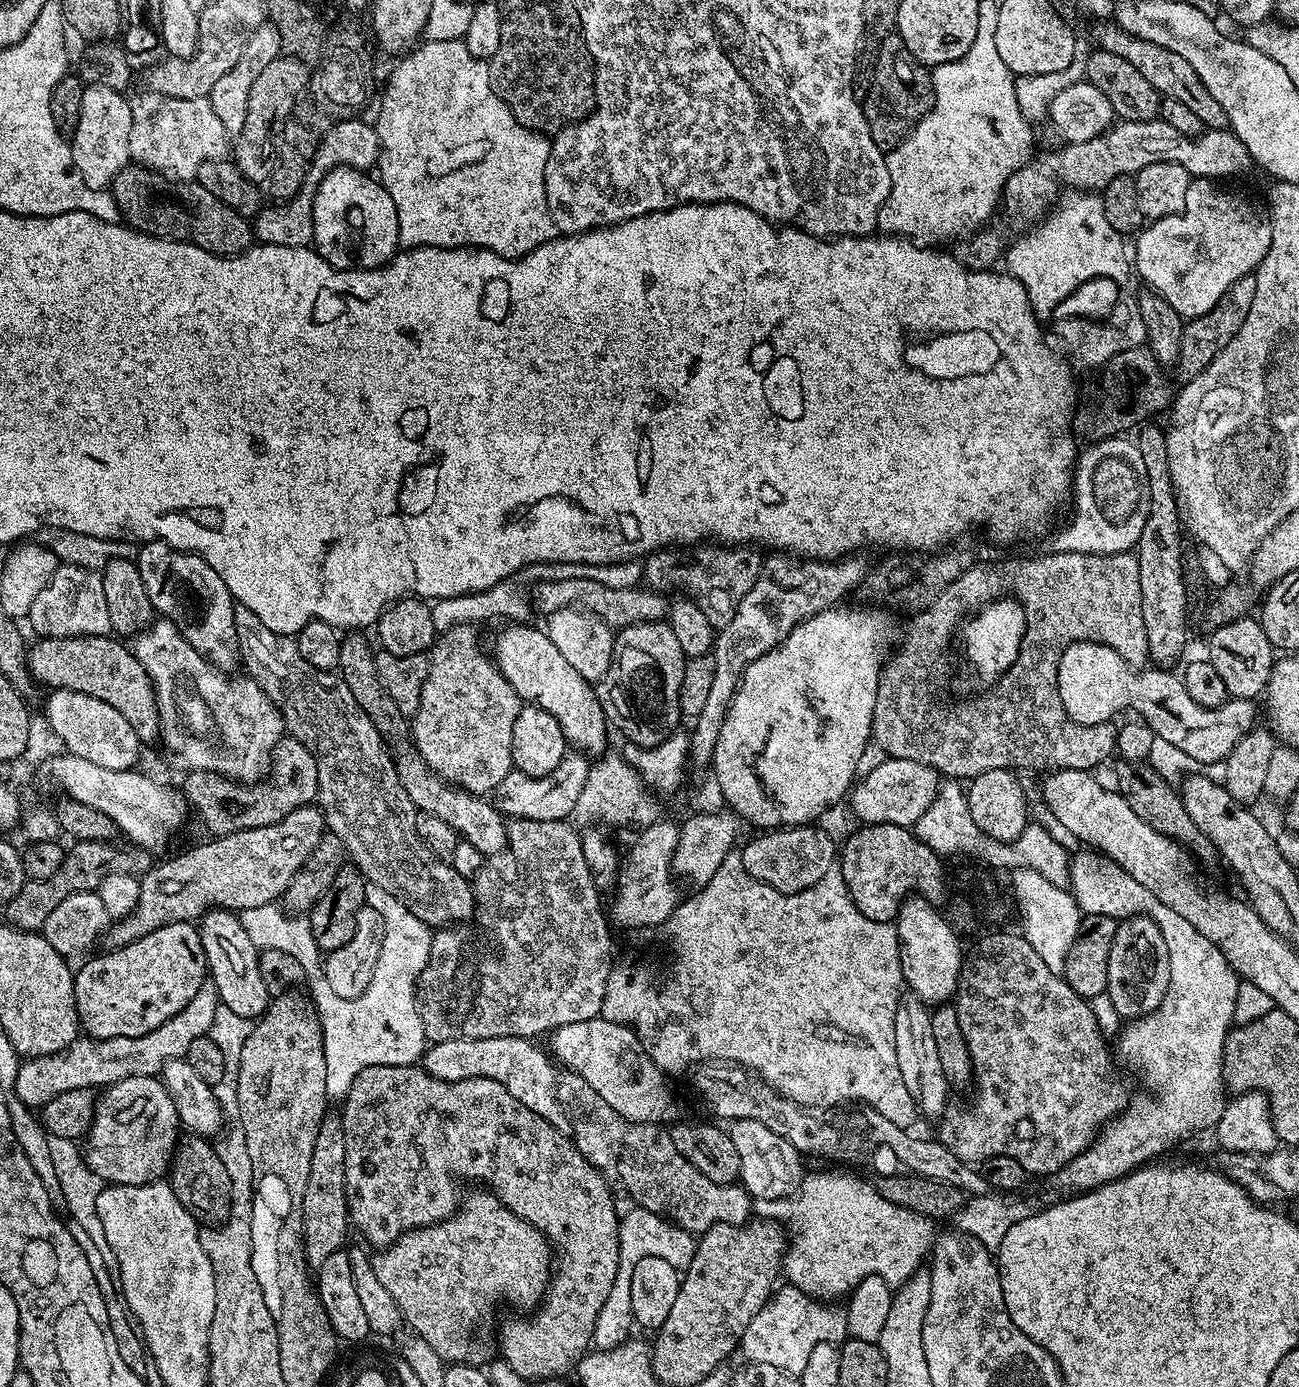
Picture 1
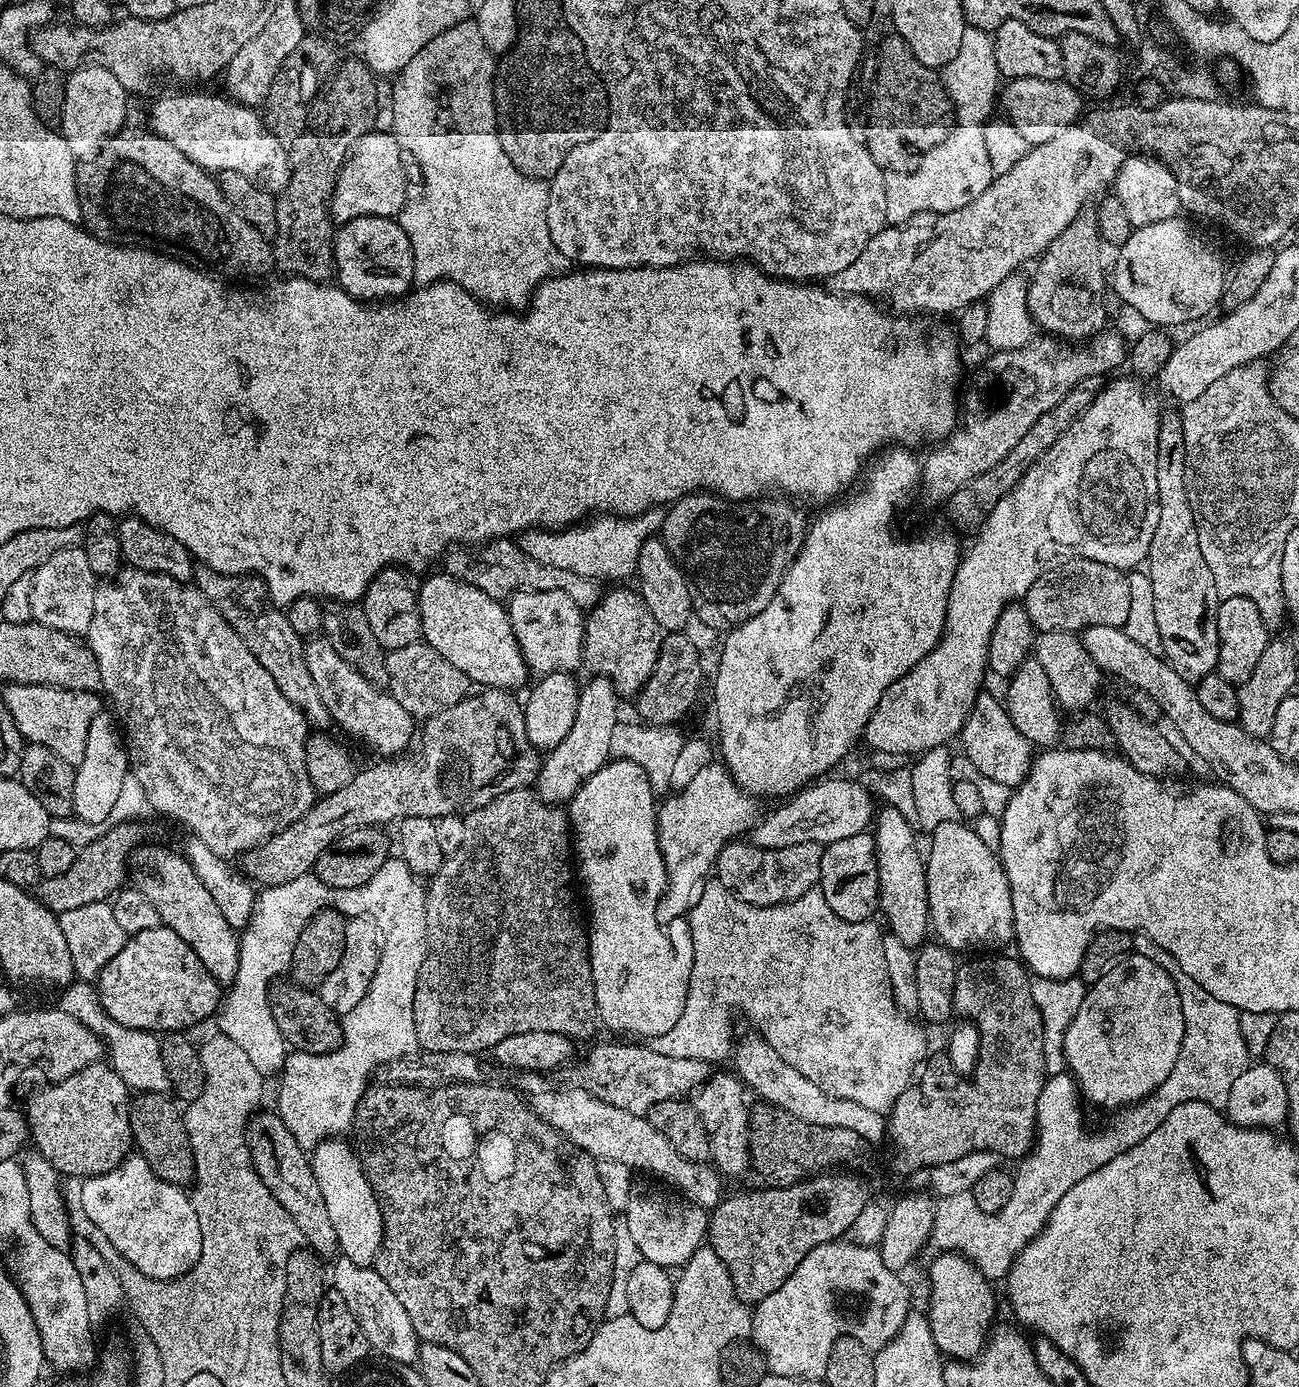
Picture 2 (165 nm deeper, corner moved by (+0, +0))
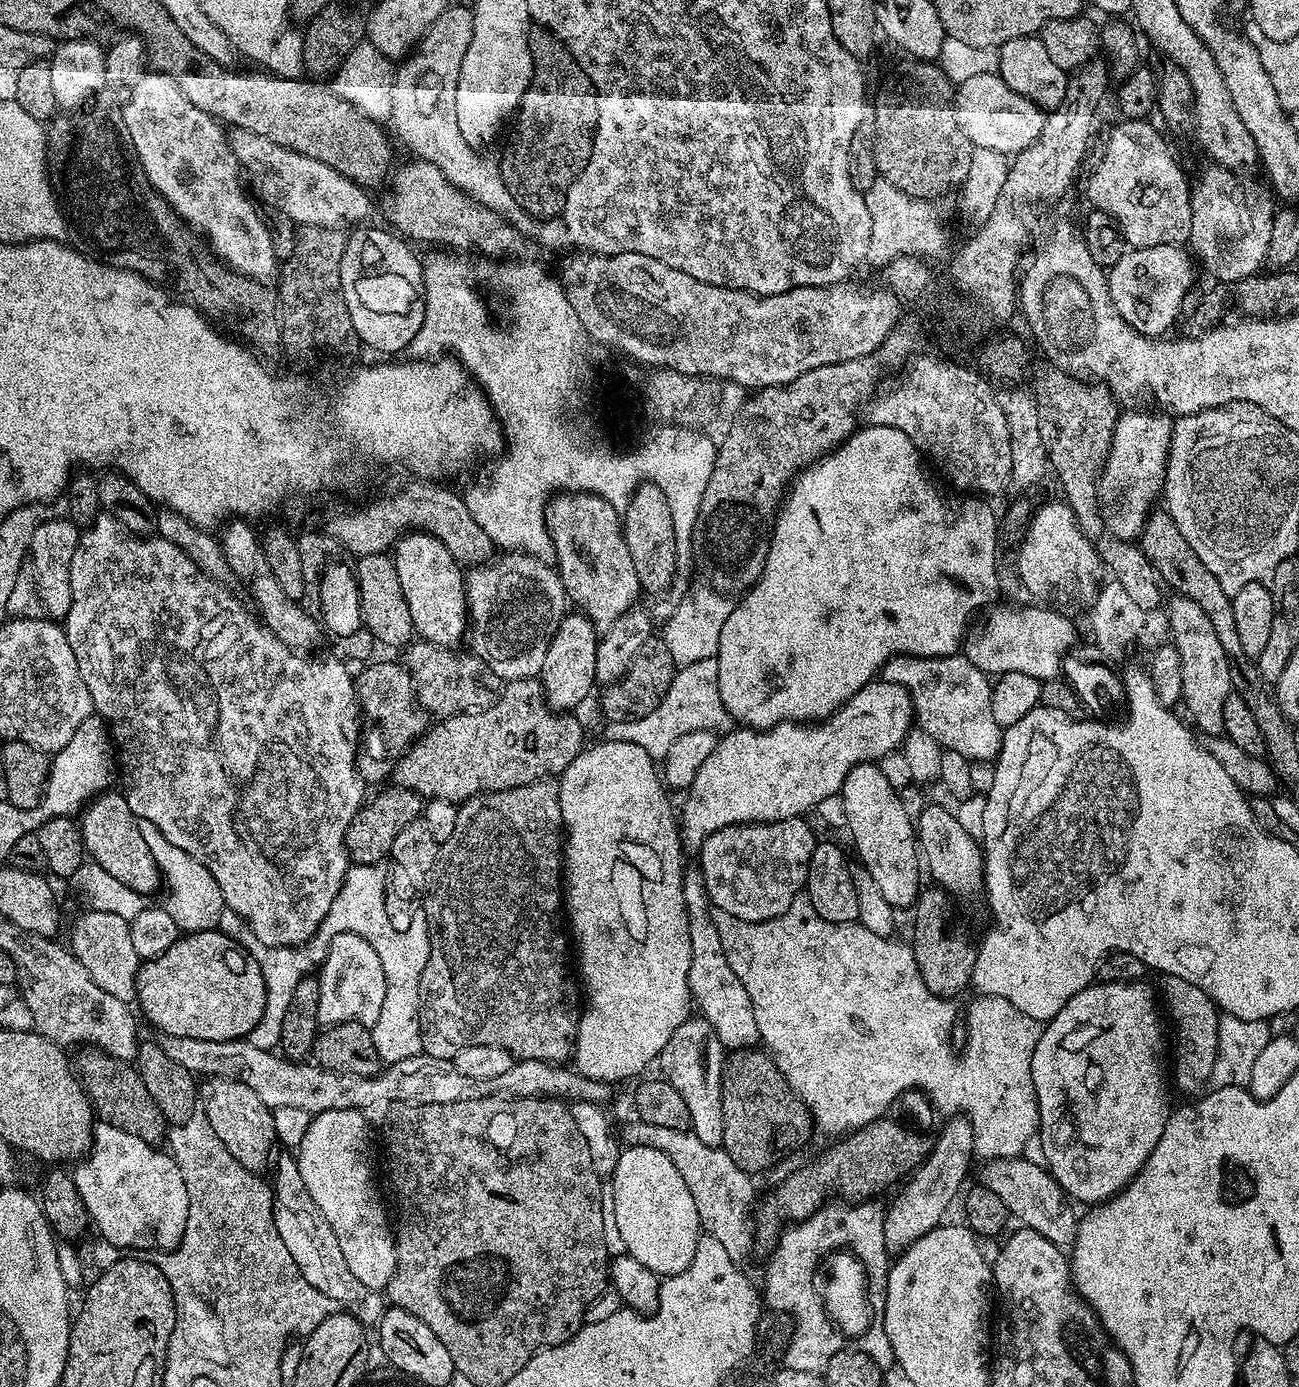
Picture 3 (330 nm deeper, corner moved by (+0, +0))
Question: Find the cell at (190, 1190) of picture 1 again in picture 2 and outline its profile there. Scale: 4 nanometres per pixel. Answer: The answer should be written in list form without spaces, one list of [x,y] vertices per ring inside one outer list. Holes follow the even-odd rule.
[[[163,1092],[139,1093],[131,1101],[128,1121],[132,1127],[135,1151],[146,1158],[150,1170],[154,1170],[158,1178],[181,1186],[191,1185],[195,1181],[196,1163],[190,1138],[186,1134],[182,1108],[171,1095]]]

